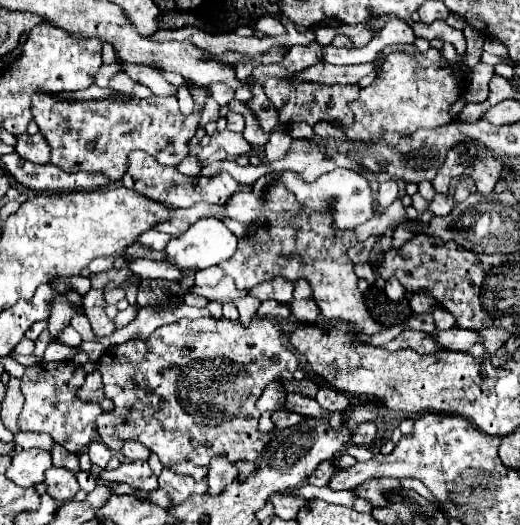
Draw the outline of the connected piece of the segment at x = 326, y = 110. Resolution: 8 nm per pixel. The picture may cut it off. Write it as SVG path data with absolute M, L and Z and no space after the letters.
M277 78L265 80L263 90L265 90L267 98L279 110L283 128L291 126L293 122L307 122L313 126L315 122L321 122L321 120L339 120L341 124L351 124L353 114L347 108L347 102L355 100L359 96L357 86L319 86L319 82L317 84L303 82L299 86L287 86L287 80L277 80Z

